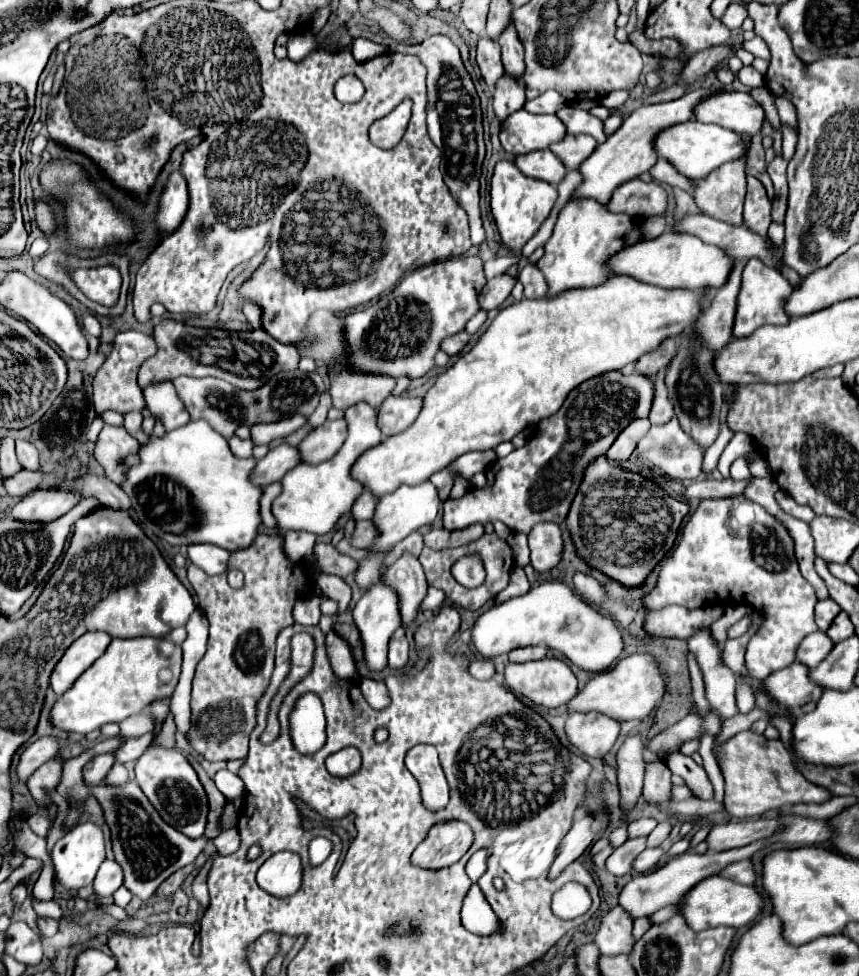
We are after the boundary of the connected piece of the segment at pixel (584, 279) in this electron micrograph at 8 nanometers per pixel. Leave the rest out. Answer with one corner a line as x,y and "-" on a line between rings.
592,199
568,201
560,211
554,233
544,245
544,255
538,261
538,269
548,283
546,297
558,295
560,291
568,291
572,287
596,287
596,283
604,283
604,279
614,275
608,267
612,255
640,241
640,221
632,219
630,215
614,217
614,213
610,213
606,207
600,207

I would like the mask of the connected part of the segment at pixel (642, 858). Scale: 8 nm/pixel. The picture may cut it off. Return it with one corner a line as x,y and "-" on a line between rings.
656,847
656,849
644,849
644,851
636,857
636,861
634,861
634,871
636,871
636,873
642,873
642,871
654,869
654,867
658,865
658,861
662,859
662,855
664,855
664,851
662,851
660,847

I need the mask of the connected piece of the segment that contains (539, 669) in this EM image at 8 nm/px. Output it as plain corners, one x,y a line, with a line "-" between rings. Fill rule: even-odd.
546,657
540,661
528,661
528,663
510,663
506,667
506,685
516,695
524,695
534,705
544,705
544,707
566,705
578,693
578,681
572,669
556,657

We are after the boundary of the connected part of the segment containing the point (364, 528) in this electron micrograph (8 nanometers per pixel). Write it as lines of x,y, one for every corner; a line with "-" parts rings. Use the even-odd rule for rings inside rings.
358,521
356,523
356,531
354,531
354,537
352,537
352,545
354,547
370,547
378,537
378,531
376,531
376,525
370,521

